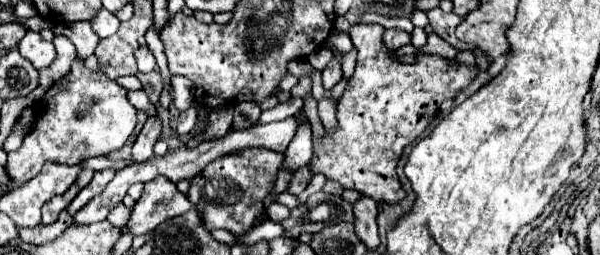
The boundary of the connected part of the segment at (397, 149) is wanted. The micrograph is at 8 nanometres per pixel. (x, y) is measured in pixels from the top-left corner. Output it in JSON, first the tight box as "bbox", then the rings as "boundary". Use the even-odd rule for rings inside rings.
{"bbox":[311,25,479,203],"boundary":[[[355,25],[349,29],[357,49],[357,67],[337,105],[339,127],[313,143],[311,169],[379,203],[399,203],[405,199],[405,189],[395,167],[403,149],[429,127],[445,99],[455,99],[475,81],[479,67],[455,65],[453,59],[425,53],[415,63],[399,63],[383,47],[383,31],[381,25]]]}

